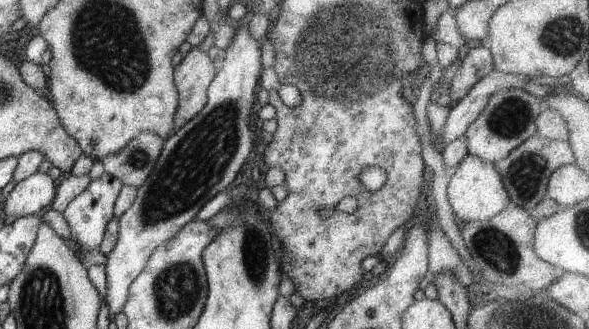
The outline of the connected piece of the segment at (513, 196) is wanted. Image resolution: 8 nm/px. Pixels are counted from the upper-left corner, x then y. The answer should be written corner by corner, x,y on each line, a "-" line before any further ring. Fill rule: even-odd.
536,133
513,147
504,159
495,163
502,185
509,195
510,203
531,211
545,196
549,175
561,165
572,164
573,154
570,144
566,140
549,140

